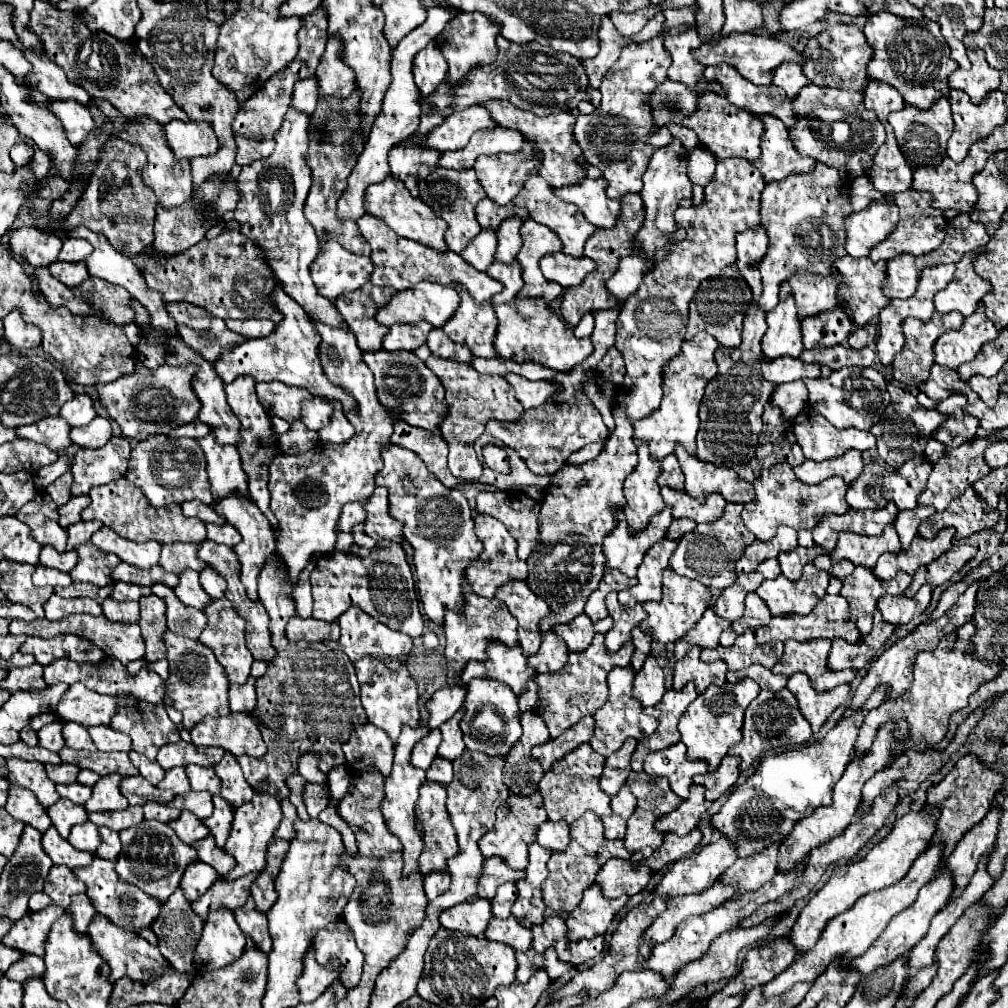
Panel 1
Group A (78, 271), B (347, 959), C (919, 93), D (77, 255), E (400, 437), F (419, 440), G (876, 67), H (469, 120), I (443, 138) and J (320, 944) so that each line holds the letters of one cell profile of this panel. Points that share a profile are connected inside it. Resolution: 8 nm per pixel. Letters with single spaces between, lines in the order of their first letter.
A
B J
C G
D
E F
H I

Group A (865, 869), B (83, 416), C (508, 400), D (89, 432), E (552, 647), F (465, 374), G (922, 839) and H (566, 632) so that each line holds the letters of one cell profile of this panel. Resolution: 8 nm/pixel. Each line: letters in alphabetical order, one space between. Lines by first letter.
A G
B
C F
D
E
H

